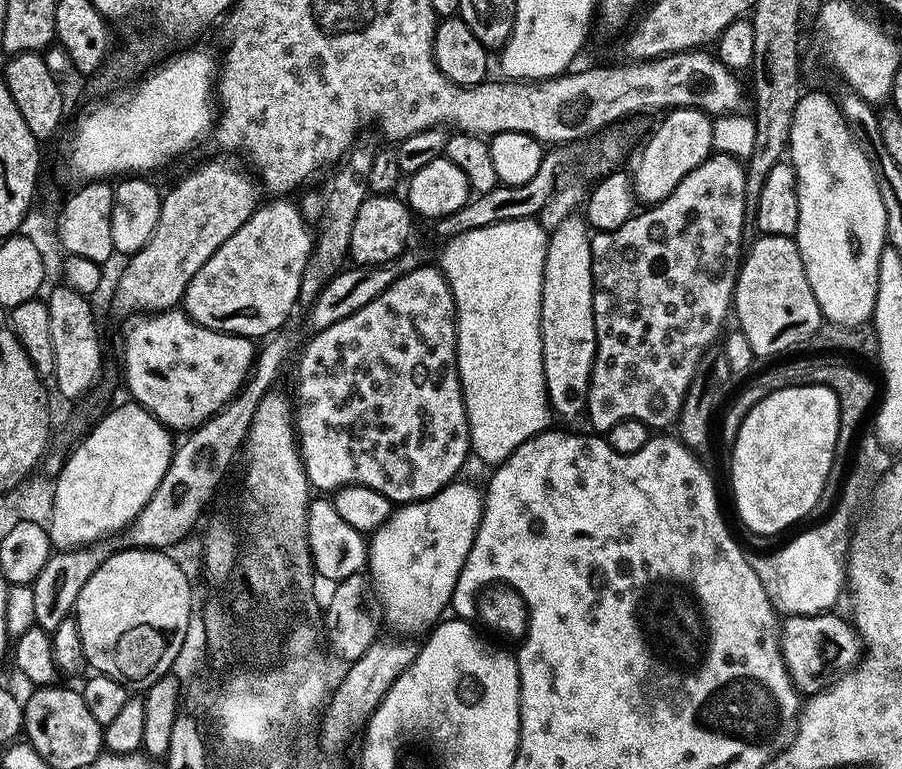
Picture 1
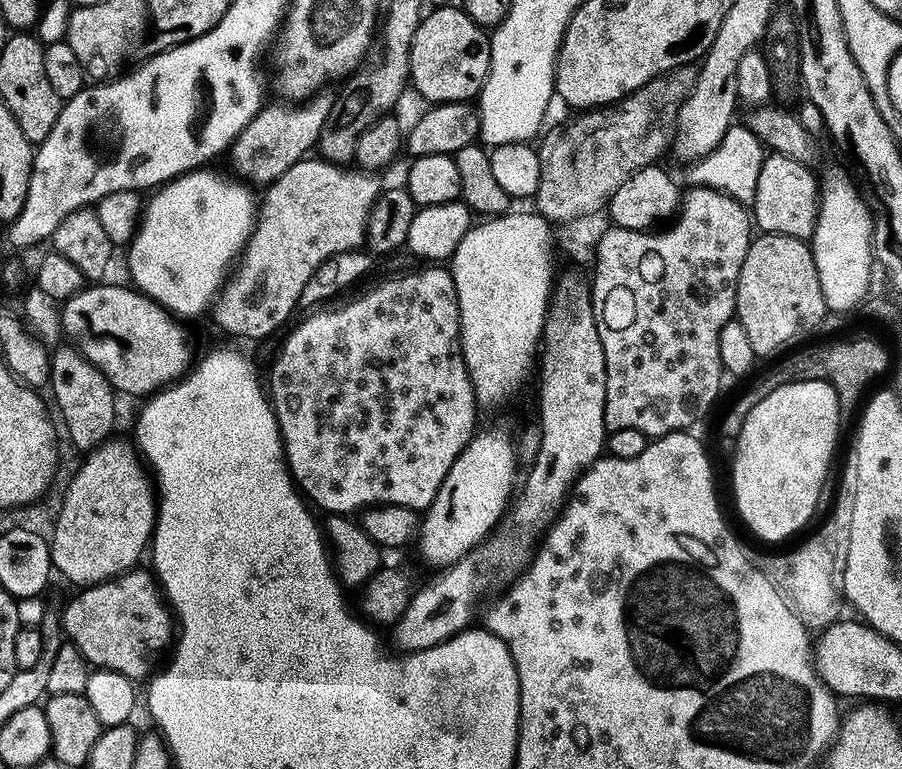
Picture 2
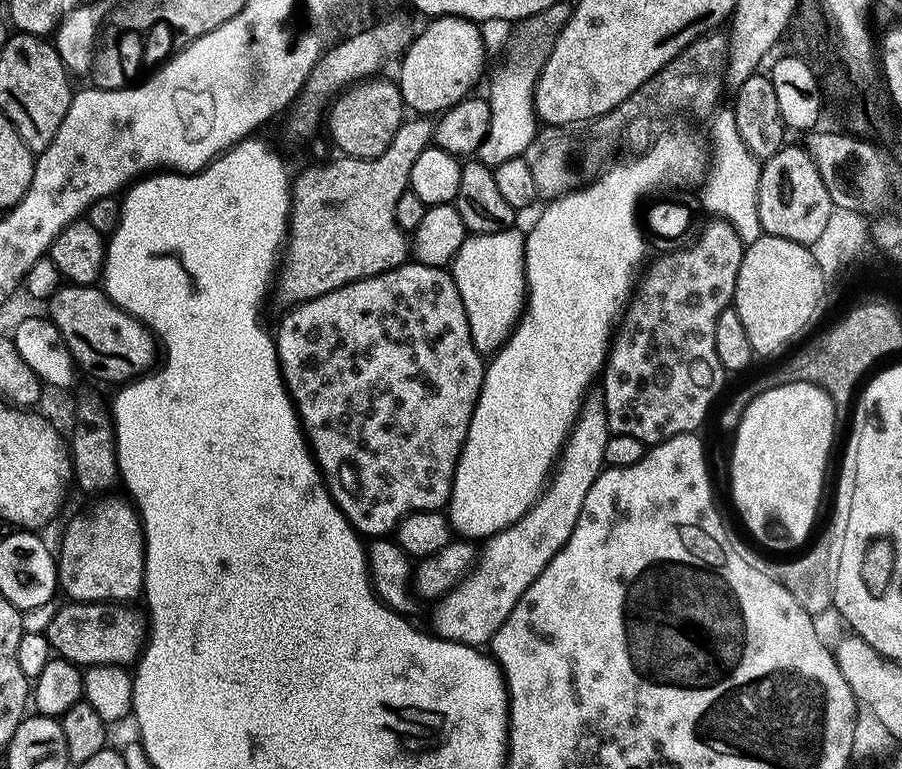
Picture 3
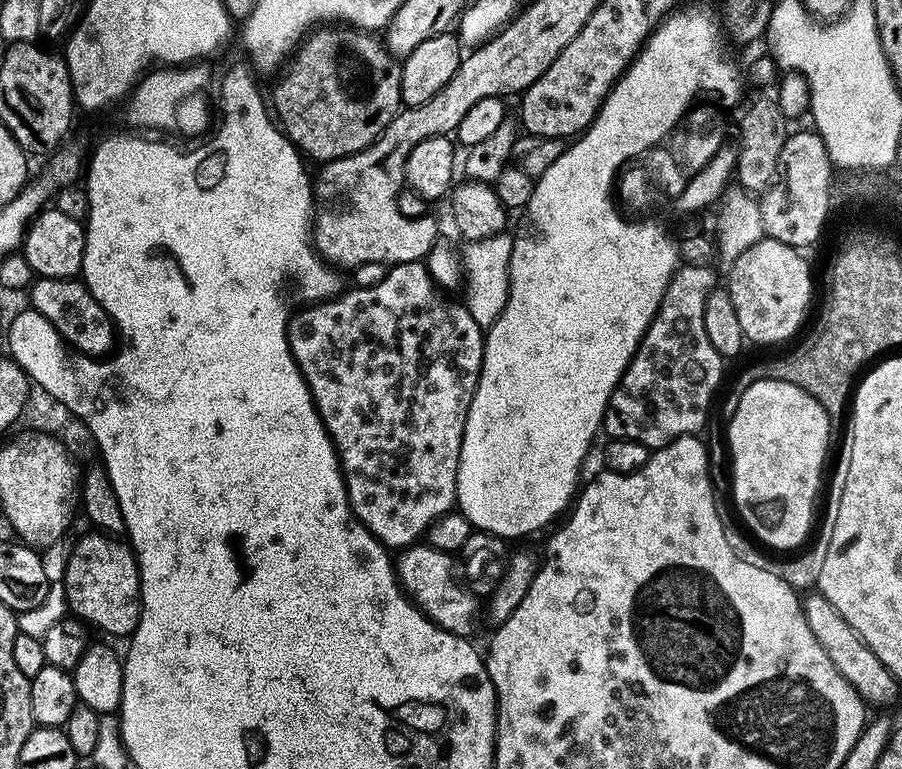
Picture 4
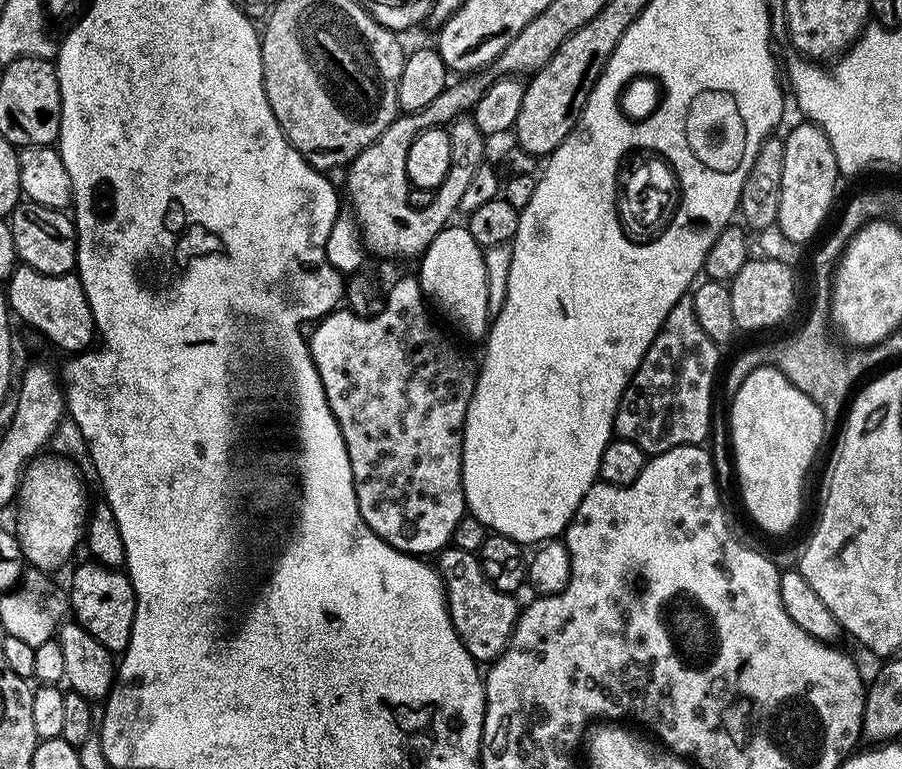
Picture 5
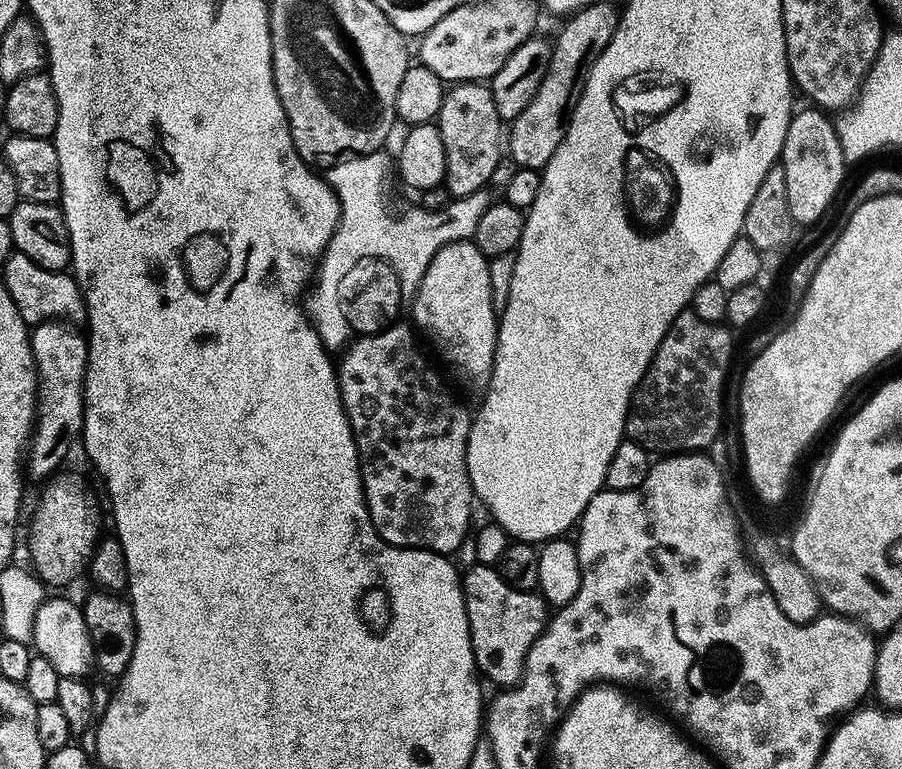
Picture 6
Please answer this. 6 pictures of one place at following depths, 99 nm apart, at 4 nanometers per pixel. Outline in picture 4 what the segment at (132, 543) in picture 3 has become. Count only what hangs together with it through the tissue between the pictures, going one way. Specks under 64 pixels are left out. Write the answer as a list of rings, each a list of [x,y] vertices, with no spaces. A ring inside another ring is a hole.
[[[91,535],[82,537],[73,546],[64,564],[62,583],[67,611],[89,629],[97,628],[108,636],[131,637],[140,621],[140,571],[136,554],[119,539]]]

